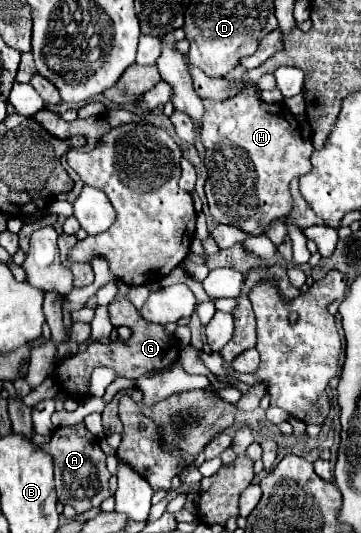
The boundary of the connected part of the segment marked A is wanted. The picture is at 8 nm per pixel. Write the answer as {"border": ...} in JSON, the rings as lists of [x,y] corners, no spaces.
{"border":[[[84,422],[56,428],[52,434],[52,440],[44,446],[44,450],[50,452],[54,458],[58,500],[62,504],[70,504],[76,510],[76,514],[84,514],[90,508],[100,506],[110,496],[110,490],[108,490],[110,472],[106,468],[106,456],[100,450],[98,438],[86,430]]]}

